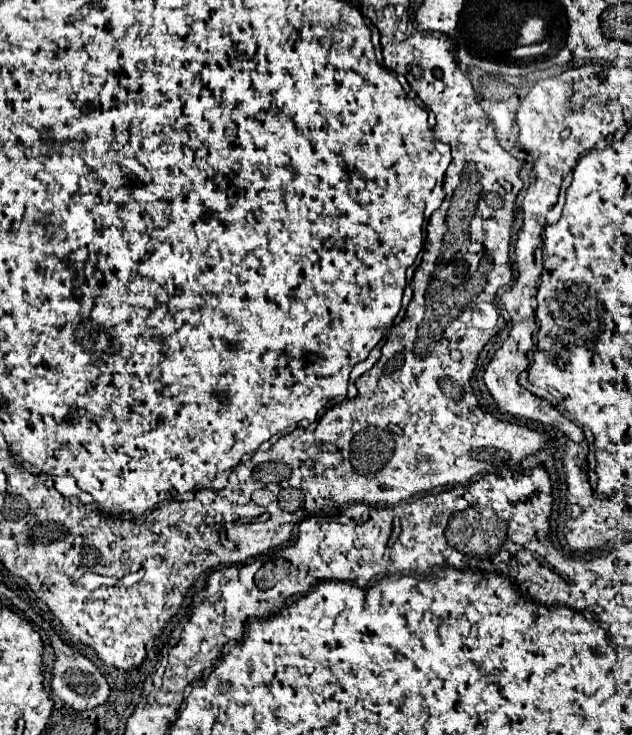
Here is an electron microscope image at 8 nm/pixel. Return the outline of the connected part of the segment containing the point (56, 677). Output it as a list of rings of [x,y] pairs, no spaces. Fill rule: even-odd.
[[[54,634],[50,638],[50,642],[54,648],[54,656],[56,656],[54,670],[52,670],[52,694],[78,712],[104,704],[110,696],[110,684],[106,682],[104,672],[90,658],[76,652],[74,648],[70,648],[58,634]]]

